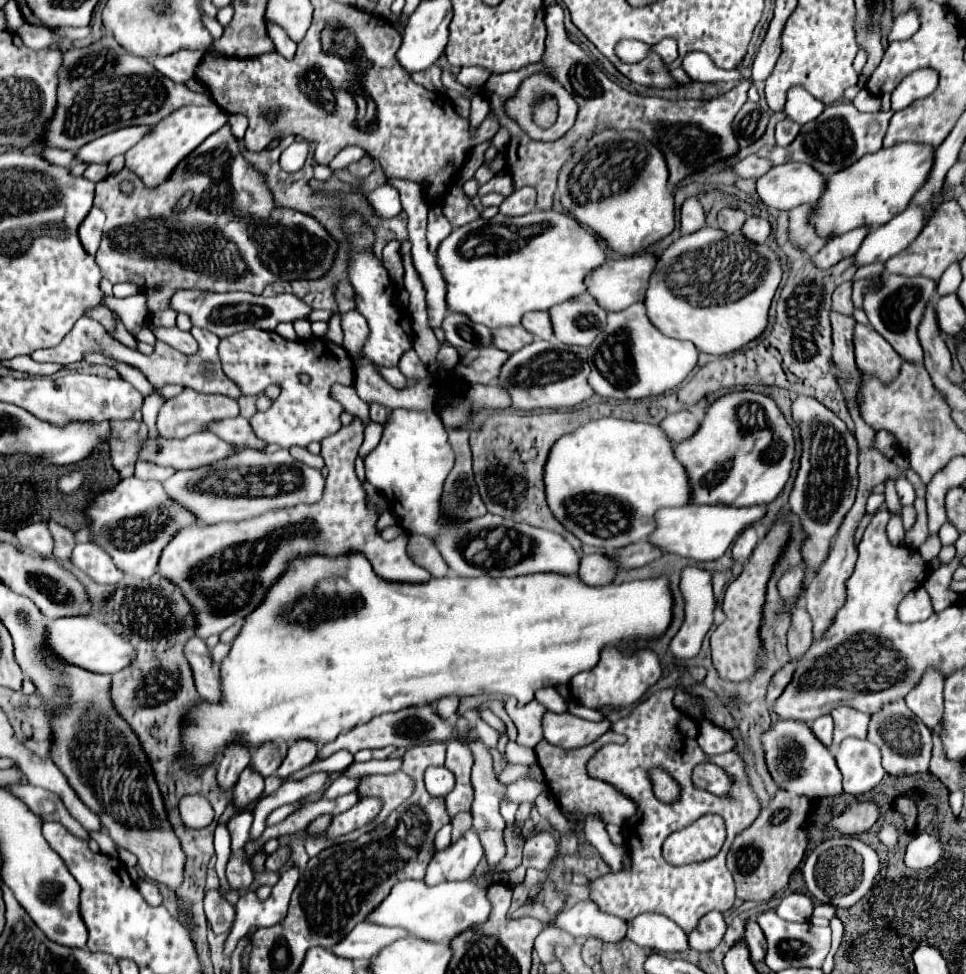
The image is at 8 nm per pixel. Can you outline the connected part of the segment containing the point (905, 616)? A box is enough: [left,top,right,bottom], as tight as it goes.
[899,587,933,623]

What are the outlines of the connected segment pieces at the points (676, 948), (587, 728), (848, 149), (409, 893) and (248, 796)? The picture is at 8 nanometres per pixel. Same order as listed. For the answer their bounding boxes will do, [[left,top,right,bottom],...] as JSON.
[[627,913,689,953],[543,713,610,749],[765,103,893,177],[365,881,491,941],[233,769,263,811]]

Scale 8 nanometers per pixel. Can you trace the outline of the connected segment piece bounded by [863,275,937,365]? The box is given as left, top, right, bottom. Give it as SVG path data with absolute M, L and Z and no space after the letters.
M889 275L883 281L883 287L877 293L865 295L863 309L869 317L871 327L883 335L883 339L901 355L903 361L909 363L923 363L923 349L917 339L917 325L923 317L927 301L931 301L933 293L937 291L937 281L925 277L905 277L905 275Z

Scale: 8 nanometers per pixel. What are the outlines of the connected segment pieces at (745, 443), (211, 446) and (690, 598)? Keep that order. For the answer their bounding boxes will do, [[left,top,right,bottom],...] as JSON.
[[673,391,795,507],[139,433,231,469],[669,567,715,659]]

